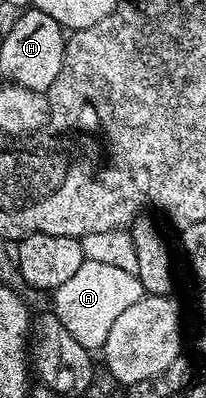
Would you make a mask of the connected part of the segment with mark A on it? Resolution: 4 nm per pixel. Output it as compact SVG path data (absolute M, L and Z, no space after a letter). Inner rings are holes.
M84 259L80 268L73 273L73 278L53 289L53 311L61 326L65 326L65 330L69 330L69 334L73 334L73 338L77 338L87 352L95 354L105 346L105 338L109 338L113 322L117 322L119 315L129 310L129 306L133 306L133 302L144 295L141 282L135 274L108 263Z

